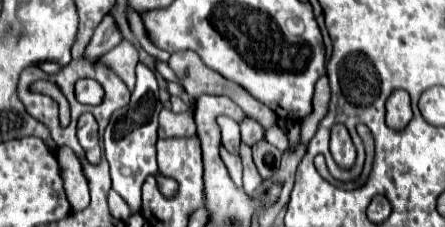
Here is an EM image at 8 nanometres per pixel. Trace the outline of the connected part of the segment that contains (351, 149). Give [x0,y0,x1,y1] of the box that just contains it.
[331,124,355,158]

